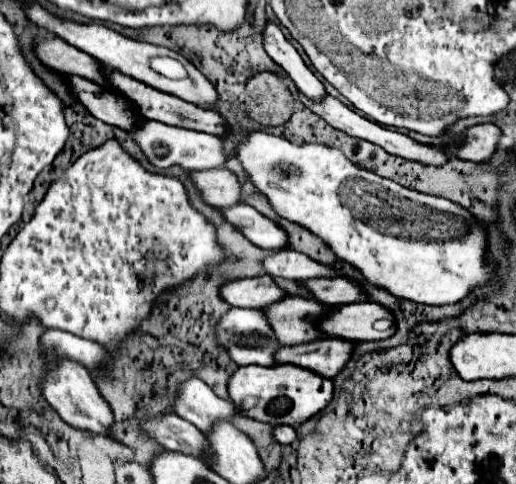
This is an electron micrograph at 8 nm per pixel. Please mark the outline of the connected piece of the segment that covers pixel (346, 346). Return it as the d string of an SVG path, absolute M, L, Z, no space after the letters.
M325 337L305 345L281 347L275 355L279 363L291 363L311 369L323 377L335 377L351 361L357 343L341 341L339 337Z

